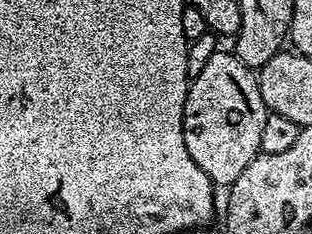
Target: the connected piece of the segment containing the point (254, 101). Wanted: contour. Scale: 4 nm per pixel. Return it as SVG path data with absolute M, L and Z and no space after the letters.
M233 52L214 54L204 70L187 85L182 117L184 148L188 148L188 156L192 156L192 160L196 160L200 168L204 168L204 172L215 187L229 188L236 180L236 176L240 176L240 172L244 172L244 168L252 164L252 160L260 152L260 135L267 113L264 100L260 96L257 73L249 66L245 66Z

